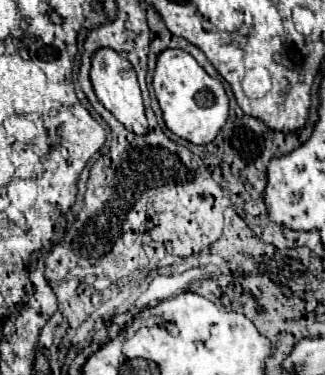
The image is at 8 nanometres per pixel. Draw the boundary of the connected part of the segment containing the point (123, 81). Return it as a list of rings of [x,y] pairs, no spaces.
[[[102,47],[92,55],[92,69],[90,69],[90,81],[94,87],[96,97],[100,99],[100,103],[130,131],[134,133],[146,133],[148,131],[148,123],[146,123],[146,115],[144,115],[144,105],[142,105],[142,95],[140,95],[140,87],[136,81],[136,71],[130,65],[128,59],[120,57],[114,49]]]

